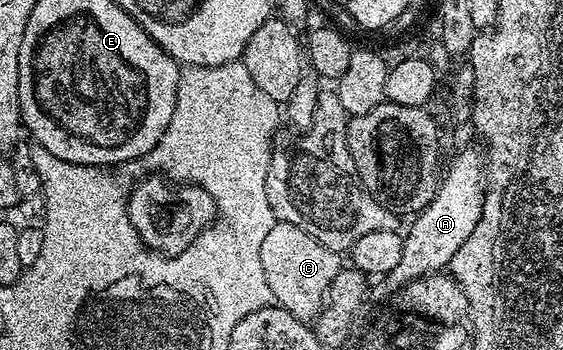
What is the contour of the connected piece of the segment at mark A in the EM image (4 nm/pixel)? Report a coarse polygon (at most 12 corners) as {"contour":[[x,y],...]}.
{"contour":[[464,148],[411,221],[395,294],[440,274],[482,218],[486,160]]}

